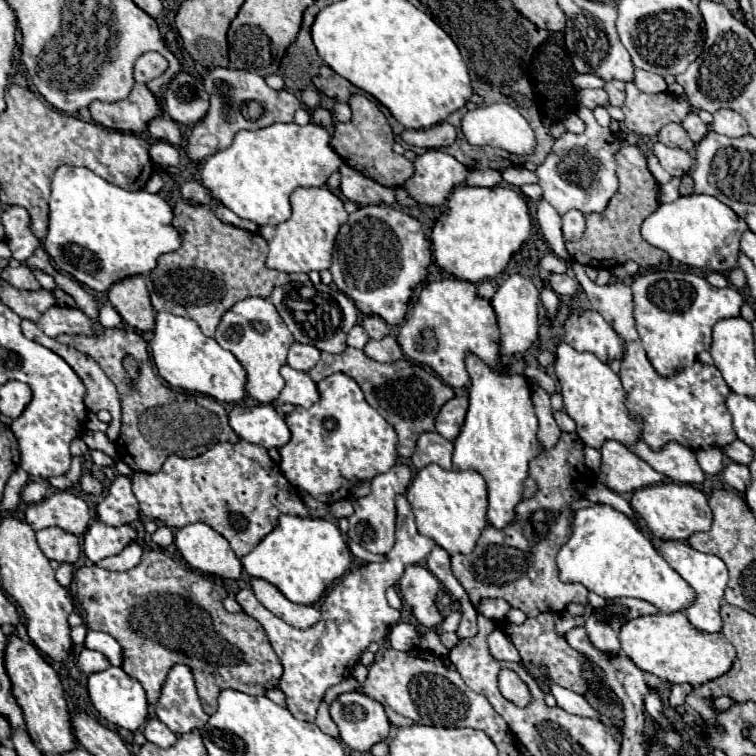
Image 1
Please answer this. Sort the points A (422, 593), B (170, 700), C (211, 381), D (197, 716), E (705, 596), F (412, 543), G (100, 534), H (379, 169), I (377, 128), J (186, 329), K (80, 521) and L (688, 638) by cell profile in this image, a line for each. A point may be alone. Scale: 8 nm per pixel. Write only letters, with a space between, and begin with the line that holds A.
A
B D
C J
E
F
G
H I
K
L

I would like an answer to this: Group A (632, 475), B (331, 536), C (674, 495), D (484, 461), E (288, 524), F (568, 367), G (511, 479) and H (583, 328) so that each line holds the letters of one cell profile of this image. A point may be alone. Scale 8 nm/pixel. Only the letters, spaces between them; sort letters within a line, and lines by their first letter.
A
B E
C
D G
F
H

